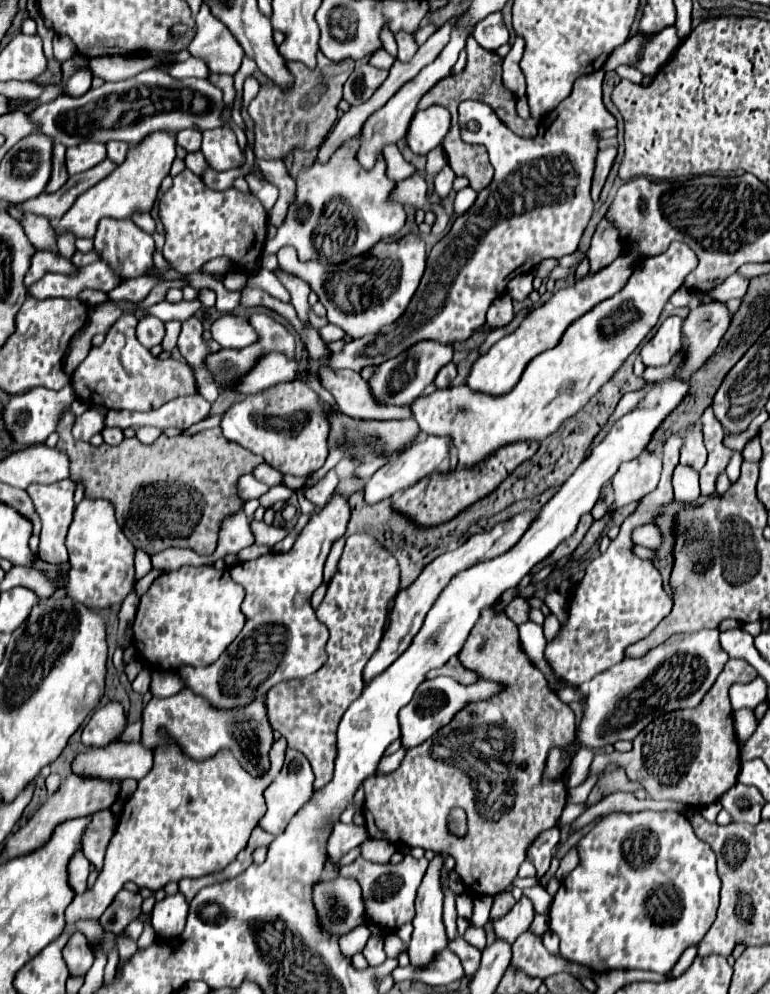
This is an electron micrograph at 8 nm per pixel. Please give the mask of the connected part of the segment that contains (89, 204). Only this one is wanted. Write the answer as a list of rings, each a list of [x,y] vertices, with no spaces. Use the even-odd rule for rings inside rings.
[[[151,133],[145,137],[139,145],[131,147],[127,153],[127,159],[115,169],[109,177],[105,177],[101,183],[85,191],[73,207],[59,219],[55,233],[73,233],[77,239],[89,239],[95,237],[95,229],[99,219],[103,217],[113,217],[113,219],[129,219],[135,213],[151,213],[159,185],[161,181],[169,175],[171,163],[175,159],[175,137],[171,133]]]

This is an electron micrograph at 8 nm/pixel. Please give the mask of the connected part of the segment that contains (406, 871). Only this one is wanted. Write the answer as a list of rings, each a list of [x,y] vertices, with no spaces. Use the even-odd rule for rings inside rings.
[[[405,855],[399,865],[379,865],[365,859],[357,859],[351,865],[341,867],[343,877],[355,877],[363,891],[363,903],[367,905],[367,919],[379,925],[385,931],[395,931],[405,923],[411,923],[415,917],[415,893],[419,889],[419,881],[423,881],[423,873],[427,871],[429,859],[413,859]]]

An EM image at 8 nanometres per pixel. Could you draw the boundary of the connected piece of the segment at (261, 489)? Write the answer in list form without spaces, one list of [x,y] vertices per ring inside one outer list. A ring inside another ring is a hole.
[[[245,475],[239,479],[239,497],[244,500],[259,499],[269,487],[257,481],[253,475]]]

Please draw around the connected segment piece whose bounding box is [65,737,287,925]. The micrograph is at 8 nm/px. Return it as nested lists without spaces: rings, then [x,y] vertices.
[[[284,737],[276,740],[269,753],[271,769],[263,777],[251,777],[227,749],[211,761],[191,761],[179,749],[155,747],[151,773],[139,781],[137,791],[123,805],[129,819],[121,817],[105,853],[103,871],[87,891],[89,897],[75,897],[67,907],[67,925],[79,919],[99,919],[127,881],[157,891],[171,881],[201,877],[227,867],[247,845],[253,827],[263,817],[263,789],[283,767],[286,749]]]

